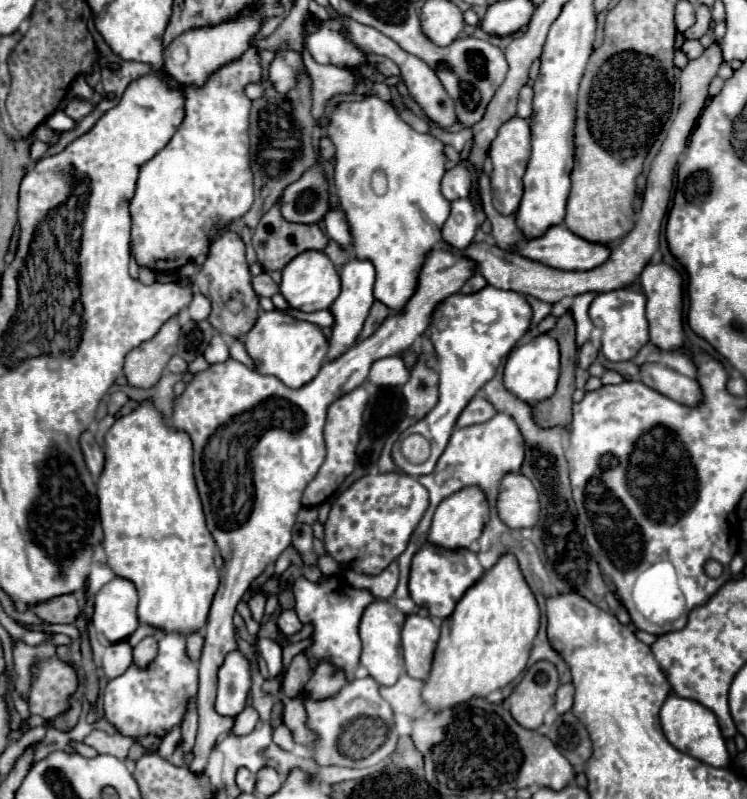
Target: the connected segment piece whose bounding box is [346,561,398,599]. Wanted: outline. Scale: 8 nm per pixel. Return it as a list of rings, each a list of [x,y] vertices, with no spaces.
[[[392,561],[378,575],[364,575],[364,573],[356,573],[354,569],[350,569],[346,571],[346,581],[352,587],[368,589],[376,599],[390,599],[398,585],[398,561]]]

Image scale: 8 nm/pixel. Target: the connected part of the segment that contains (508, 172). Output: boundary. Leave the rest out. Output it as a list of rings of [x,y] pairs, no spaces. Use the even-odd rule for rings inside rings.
[[[522,117],[508,119],[500,127],[496,139],[490,145],[490,159],[492,159],[492,165],[494,165],[494,171],[492,171],[492,177],[490,177],[492,179],[492,201],[494,201],[494,207],[502,215],[516,213],[516,209],[520,205],[522,191],[524,191],[522,175],[526,171],[526,165],[528,165],[528,159],[530,159],[530,151],[532,151],[532,145],[530,145],[530,125]]]

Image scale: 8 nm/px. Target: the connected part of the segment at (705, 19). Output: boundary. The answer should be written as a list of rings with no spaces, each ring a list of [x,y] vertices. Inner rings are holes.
[[[698,5],[696,7],[696,23],[688,31],[684,31],[684,37],[686,39],[700,39],[704,33],[708,33],[710,21],[712,21],[710,9],[706,5]]]

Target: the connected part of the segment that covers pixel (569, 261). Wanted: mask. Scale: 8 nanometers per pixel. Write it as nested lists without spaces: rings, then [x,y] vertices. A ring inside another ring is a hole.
[[[552,225],[540,237],[524,241],[524,245],[518,247],[516,251],[530,261],[536,261],[536,263],[560,269],[560,271],[588,271],[588,269],[594,269],[594,267],[602,265],[608,259],[608,253],[610,253],[608,247],[598,245],[598,243],[590,243],[590,241],[574,235],[572,231],[568,231],[564,225]]]

